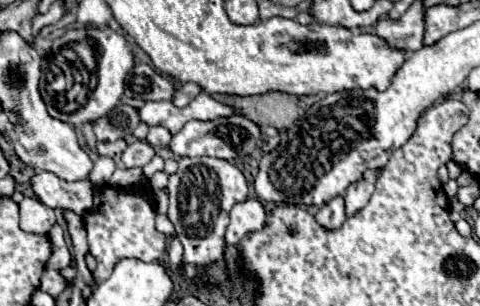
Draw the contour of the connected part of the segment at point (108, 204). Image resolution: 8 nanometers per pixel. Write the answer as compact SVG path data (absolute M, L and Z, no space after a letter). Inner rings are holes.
M101 185L95 189L95 205L87 211L83 219L87 229L89 251L97 259L95 269L97 285L109 279L113 267L123 257L135 257L141 261L159 261L165 255L167 237L155 229L155 215L157 213L149 191L147 193L143 189L129 191L111 185Z

